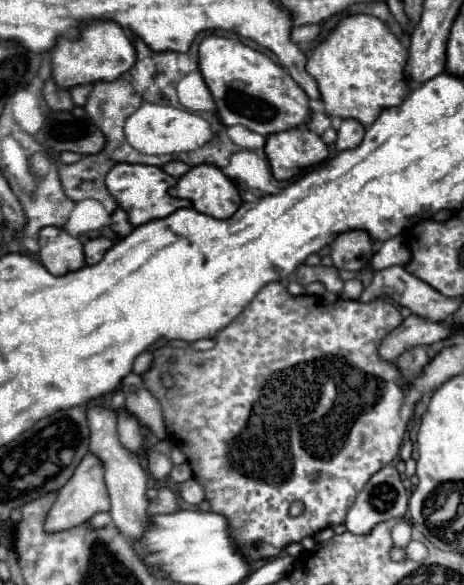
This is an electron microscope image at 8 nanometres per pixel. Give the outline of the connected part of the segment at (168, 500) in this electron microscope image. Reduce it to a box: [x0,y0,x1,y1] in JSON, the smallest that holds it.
[149,491,179,515]

